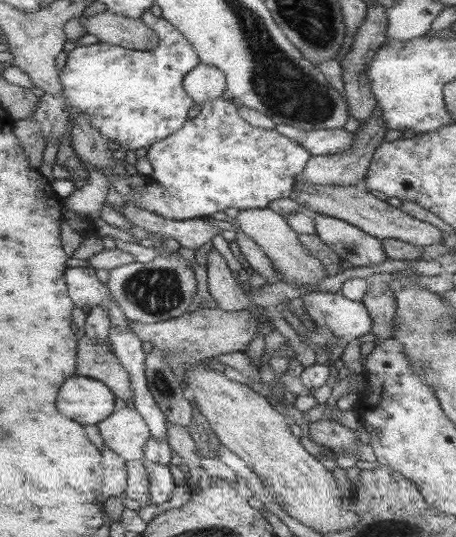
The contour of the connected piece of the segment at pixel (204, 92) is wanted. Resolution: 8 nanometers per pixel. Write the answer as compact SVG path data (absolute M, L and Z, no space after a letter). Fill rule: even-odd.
M201 64L186 77L185 86L197 103L204 106L206 101L220 99L226 93L227 76L218 67Z

